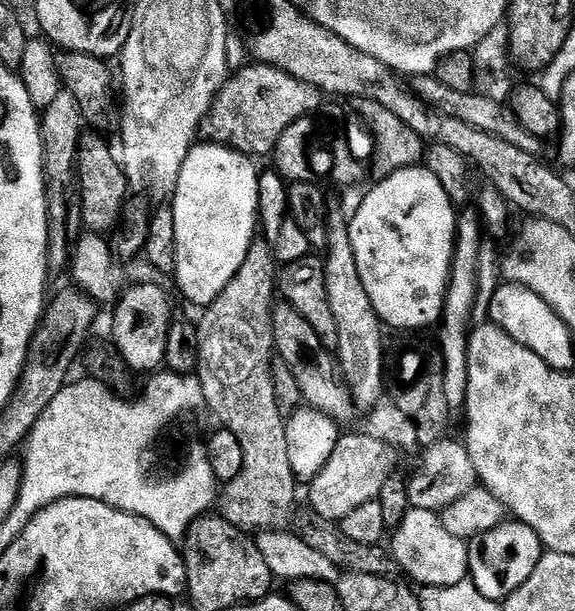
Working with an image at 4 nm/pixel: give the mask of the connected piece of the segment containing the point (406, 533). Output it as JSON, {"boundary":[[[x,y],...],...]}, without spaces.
{"boundary":[[[407,508],[403,515],[394,538],[390,541],[390,553],[394,561],[414,581],[419,581],[419,586],[429,587],[431,590],[449,590],[451,587],[461,586],[467,580],[468,570],[466,567],[467,546],[461,540],[454,538],[442,526],[439,514],[433,509]]]}

